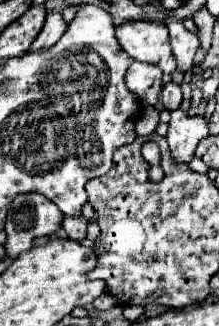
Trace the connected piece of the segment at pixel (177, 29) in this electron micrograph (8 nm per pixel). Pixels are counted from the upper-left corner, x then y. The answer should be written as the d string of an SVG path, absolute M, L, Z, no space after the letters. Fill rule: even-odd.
M167 19L171 31L171 47L177 59L177 67L181 71L189 71L193 67L195 51L199 49L199 39L195 33L189 33L183 25L183 19Z

